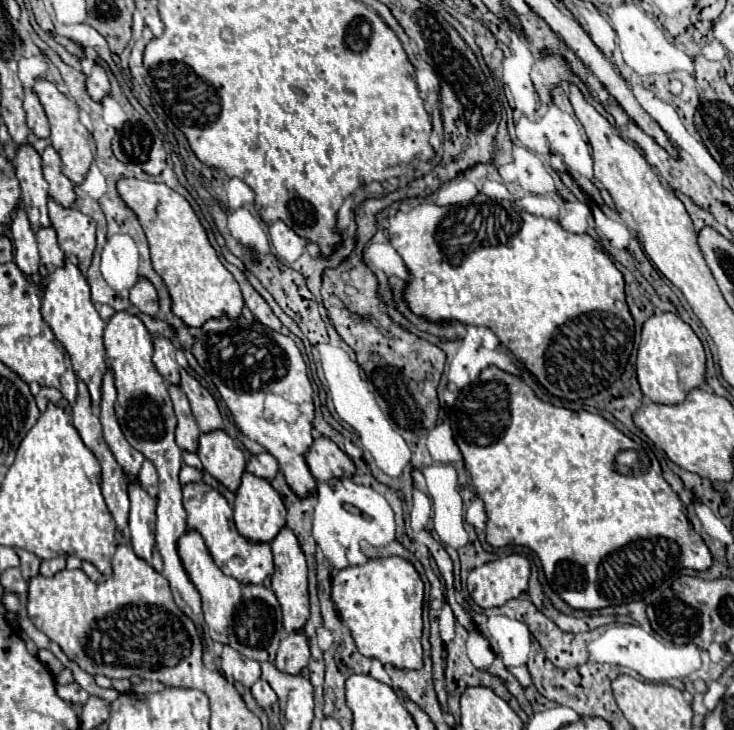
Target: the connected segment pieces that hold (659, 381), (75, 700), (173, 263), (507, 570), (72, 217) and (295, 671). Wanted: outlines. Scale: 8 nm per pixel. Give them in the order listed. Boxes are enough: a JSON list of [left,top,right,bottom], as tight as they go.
[[636,313,706,403],[54,681,90,707],[116,177,244,327],[466,555,528,609],[48,199,96,267],[276,631,310,675]]

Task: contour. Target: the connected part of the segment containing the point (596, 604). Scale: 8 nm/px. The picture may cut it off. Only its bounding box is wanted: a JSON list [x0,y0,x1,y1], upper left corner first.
[450,367,712,611]

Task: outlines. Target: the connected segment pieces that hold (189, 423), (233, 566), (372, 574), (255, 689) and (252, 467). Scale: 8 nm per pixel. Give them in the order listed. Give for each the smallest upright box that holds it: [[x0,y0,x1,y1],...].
[[168,385,200,453],[182,483,274,585],[332,557,424,667],[252,679,276,709],[246,451,278,481]]

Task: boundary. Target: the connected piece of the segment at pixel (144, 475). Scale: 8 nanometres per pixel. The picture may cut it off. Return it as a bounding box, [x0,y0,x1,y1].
[140,459,158,499]

